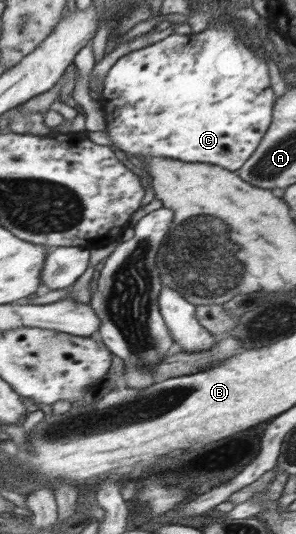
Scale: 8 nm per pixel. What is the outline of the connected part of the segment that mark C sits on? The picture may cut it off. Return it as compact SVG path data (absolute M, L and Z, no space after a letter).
M229 17L225 19L224 24L225 27L213 27L212 24L209 24L207 29L194 35L171 34L166 39L158 41L158 43L153 43L148 47L143 47L142 49L137 49L123 55L106 72L100 104L107 120L108 128L105 132L116 149L120 149L124 154L133 155L138 159L158 157L185 163L199 162L200 164L216 165L232 171L240 169L252 156L252 153L255 153L261 139L270 127L276 95L270 88L268 65L241 41L237 30L230 27Z

